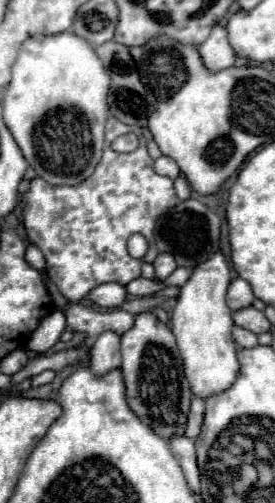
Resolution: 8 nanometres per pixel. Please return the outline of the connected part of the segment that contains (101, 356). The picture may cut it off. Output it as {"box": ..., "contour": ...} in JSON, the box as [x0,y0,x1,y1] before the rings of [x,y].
{"box":[89,332,121,376],"contour":[[[103,332],[95,346],[91,348],[91,358],[89,358],[89,370],[95,376],[105,376],[111,370],[117,370],[121,366],[121,354],[119,354],[119,336],[113,332]]]}

